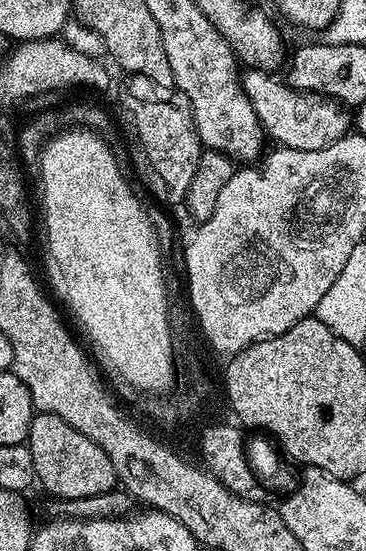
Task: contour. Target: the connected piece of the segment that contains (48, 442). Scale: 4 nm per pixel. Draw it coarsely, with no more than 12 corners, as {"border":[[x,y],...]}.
{"border":[[52,413],[30,423],[37,483],[54,498],[115,491],[108,454]]}

